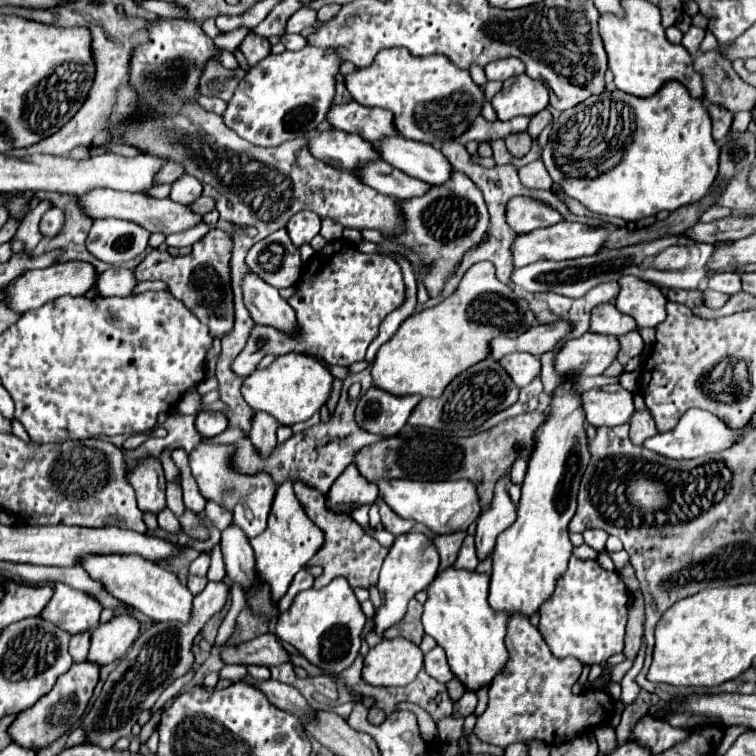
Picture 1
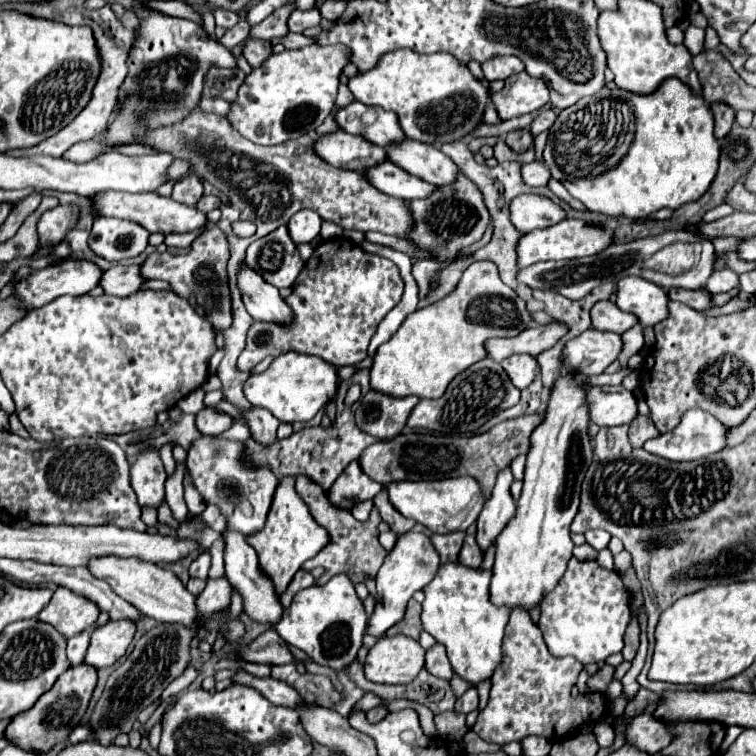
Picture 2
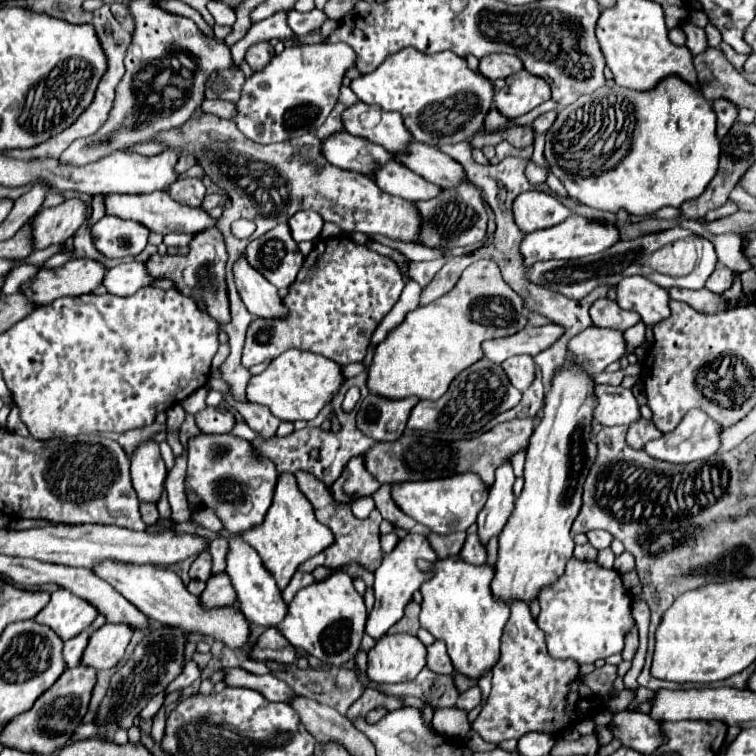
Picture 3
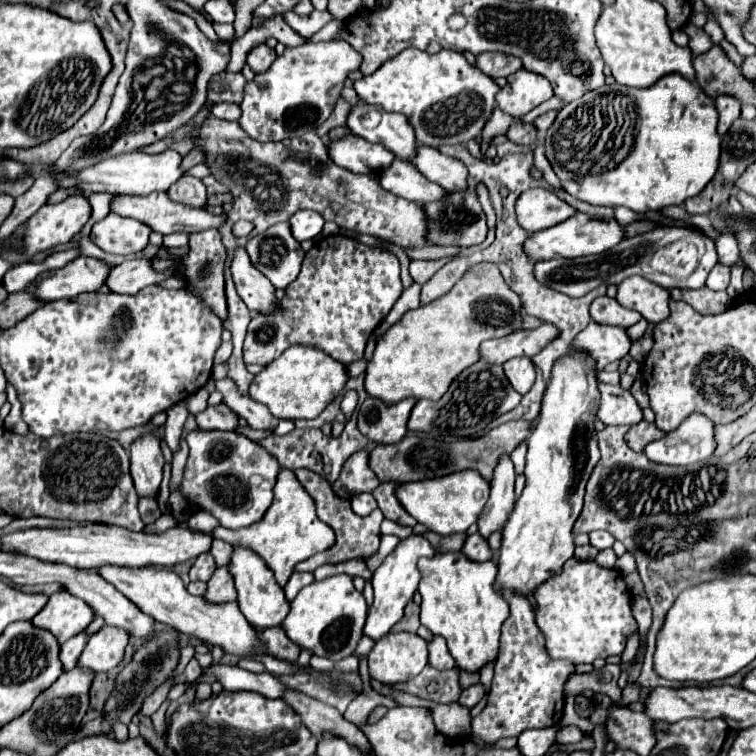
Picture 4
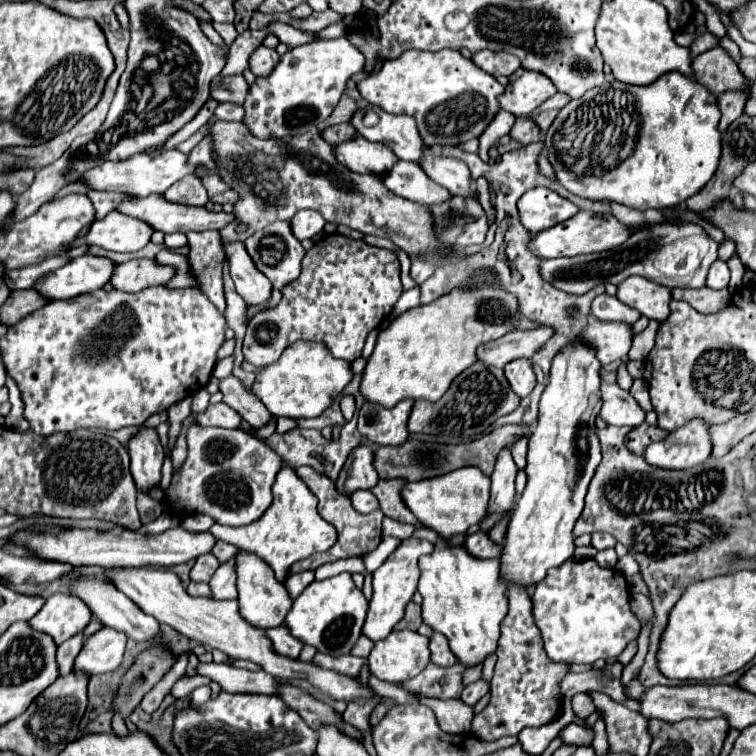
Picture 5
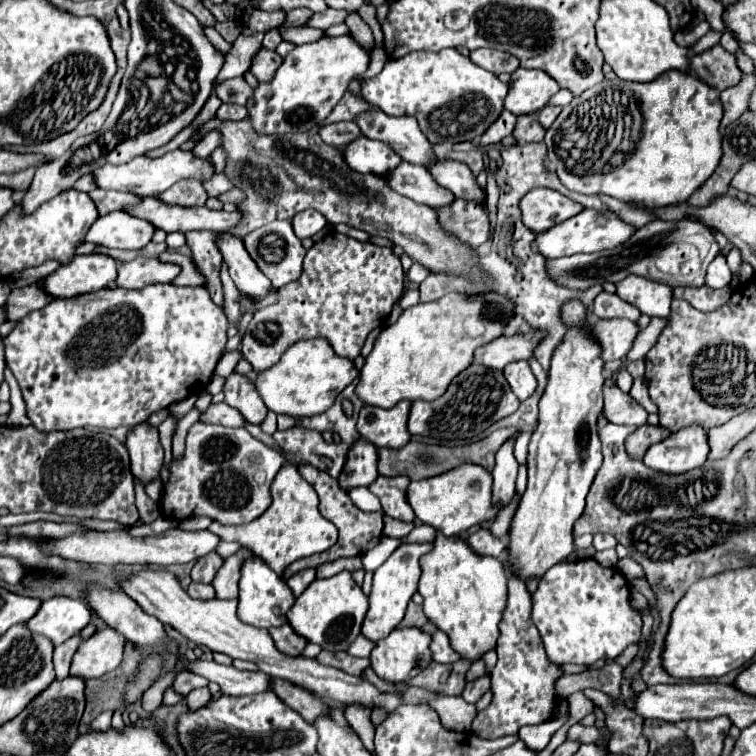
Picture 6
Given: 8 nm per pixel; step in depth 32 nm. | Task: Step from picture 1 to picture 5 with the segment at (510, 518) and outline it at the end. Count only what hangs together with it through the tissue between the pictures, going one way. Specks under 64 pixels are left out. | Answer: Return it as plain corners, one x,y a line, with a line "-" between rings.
504,448
498,456
496,468
492,472
492,494
488,502
488,514
480,520
480,530
488,534
514,506
514,478
516,478
516,464
508,448

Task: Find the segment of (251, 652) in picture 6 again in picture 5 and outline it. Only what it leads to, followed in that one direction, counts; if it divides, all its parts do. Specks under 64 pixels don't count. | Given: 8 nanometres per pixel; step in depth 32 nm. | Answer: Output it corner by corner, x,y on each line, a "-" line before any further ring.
106,568
104,570
106,578
120,590
124,592
134,604
140,606
142,612
154,616
160,624
168,624
180,634
188,636
190,640
196,640
208,648
218,648
230,658
244,658
252,660
262,666
264,672
274,674
278,678
304,678
322,692
326,692
332,698
338,700
354,700
354,698
370,698
374,696
374,690
370,686
364,686
356,682
350,676
338,674
334,670
324,670
314,666
312,662
300,662
300,660
290,660
282,658
280,654
274,654
270,648
270,640
264,636
262,628
250,626
238,612
238,602
236,600
226,600
218,602
212,598
194,598
186,592
182,586
182,580
162,568

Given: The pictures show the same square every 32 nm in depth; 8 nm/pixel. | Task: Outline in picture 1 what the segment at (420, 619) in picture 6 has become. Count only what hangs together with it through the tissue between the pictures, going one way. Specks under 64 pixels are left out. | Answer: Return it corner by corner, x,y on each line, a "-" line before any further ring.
410,600
406,616
398,624
394,624
394,626
388,628
384,632
384,638
390,640
390,638
402,636
402,638
406,638
406,640
410,640
414,644
420,644
422,638
424,638
424,630
422,630
420,616
422,616
422,604
418,600

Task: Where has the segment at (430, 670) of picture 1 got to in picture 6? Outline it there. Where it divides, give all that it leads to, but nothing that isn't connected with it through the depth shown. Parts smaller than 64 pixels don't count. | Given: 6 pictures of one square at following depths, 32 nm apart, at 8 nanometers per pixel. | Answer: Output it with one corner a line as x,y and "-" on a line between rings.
434,632
432,634
430,650
432,650
432,660
434,662
450,664
450,662
458,660
458,654
454,654
454,650
450,650
450,642
448,642
446,634
442,634
442,632

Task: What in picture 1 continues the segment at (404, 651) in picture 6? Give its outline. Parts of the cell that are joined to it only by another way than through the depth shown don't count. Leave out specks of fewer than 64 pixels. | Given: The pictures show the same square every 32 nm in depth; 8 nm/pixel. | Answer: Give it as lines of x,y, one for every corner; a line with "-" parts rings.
406,638
382,640
364,658
362,680
370,686
406,686
422,668
422,652

